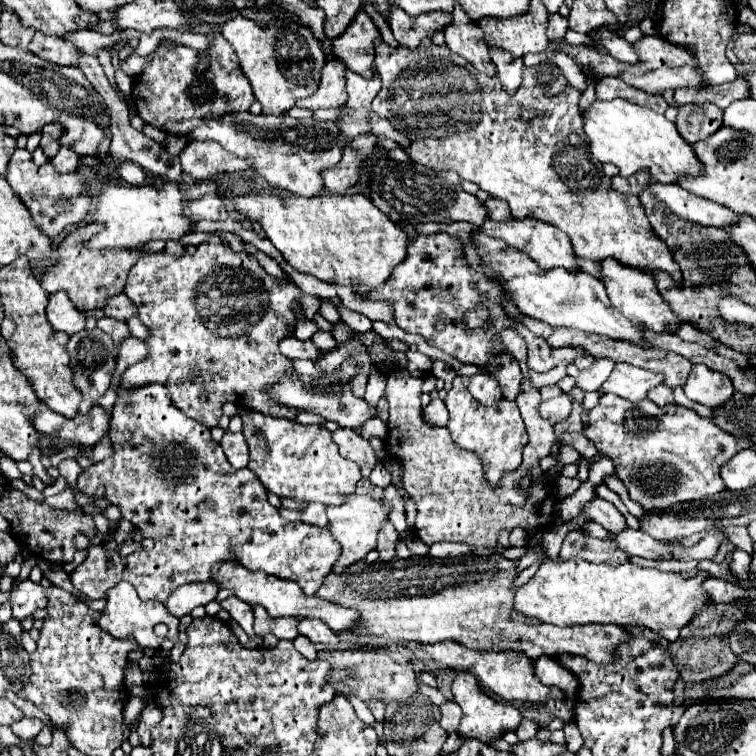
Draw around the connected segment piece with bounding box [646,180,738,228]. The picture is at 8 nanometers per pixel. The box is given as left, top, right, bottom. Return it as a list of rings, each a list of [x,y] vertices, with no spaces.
[[[652,180],[652,182],[648,182],[646,188],[662,204],[666,204],[676,216],[680,216],[684,220],[704,224],[704,226],[718,226],[718,228],[738,220],[738,214],[732,212],[730,208],[714,204],[696,194],[690,194],[688,190],[684,190],[676,184],[660,184],[660,182]]]

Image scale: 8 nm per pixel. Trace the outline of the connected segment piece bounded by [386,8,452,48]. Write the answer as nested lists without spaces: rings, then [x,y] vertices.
[[[390,8],[386,22],[392,28],[398,44],[416,48],[422,38],[430,38],[436,30],[448,26],[452,22],[452,16],[448,12],[428,12],[412,18],[402,8]]]

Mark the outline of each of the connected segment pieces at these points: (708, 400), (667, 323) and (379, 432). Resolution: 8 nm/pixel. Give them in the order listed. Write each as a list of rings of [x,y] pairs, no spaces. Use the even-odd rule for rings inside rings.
[[[696,364],[684,384],[684,392],[690,400],[714,408],[724,404],[734,394],[734,388],[726,374],[708,370],[704,364]]]
[[[602,260],[600,262],[600,276],[602,276],[604,286],[608,288],[608,296],[612,300],[612,306],[618,308],[634,324],[640,322],[652,332],[666,332],[668,328],[678,326],[680,318],[668,308],[668,304],[664,304],[664,300],[660,298],[660,294],[656,290],[656,284],[654,284],[652,276],[646,274],[644,270],[626,268],[624,264],[620,264],[616,260]]]
[[[372,418],[356,429],[356,432],[365,440],[372,437],[383,438],[387,435],[388,428],[379,418]]]

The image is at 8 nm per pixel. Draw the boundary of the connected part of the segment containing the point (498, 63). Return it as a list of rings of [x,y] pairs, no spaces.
[[[490,48],[490,56],[504,90],[508,94],[514,94],[522,82],[522,70],[524,70],[522,58],[514,58],[510,52],[504,52],[500,48]]]

